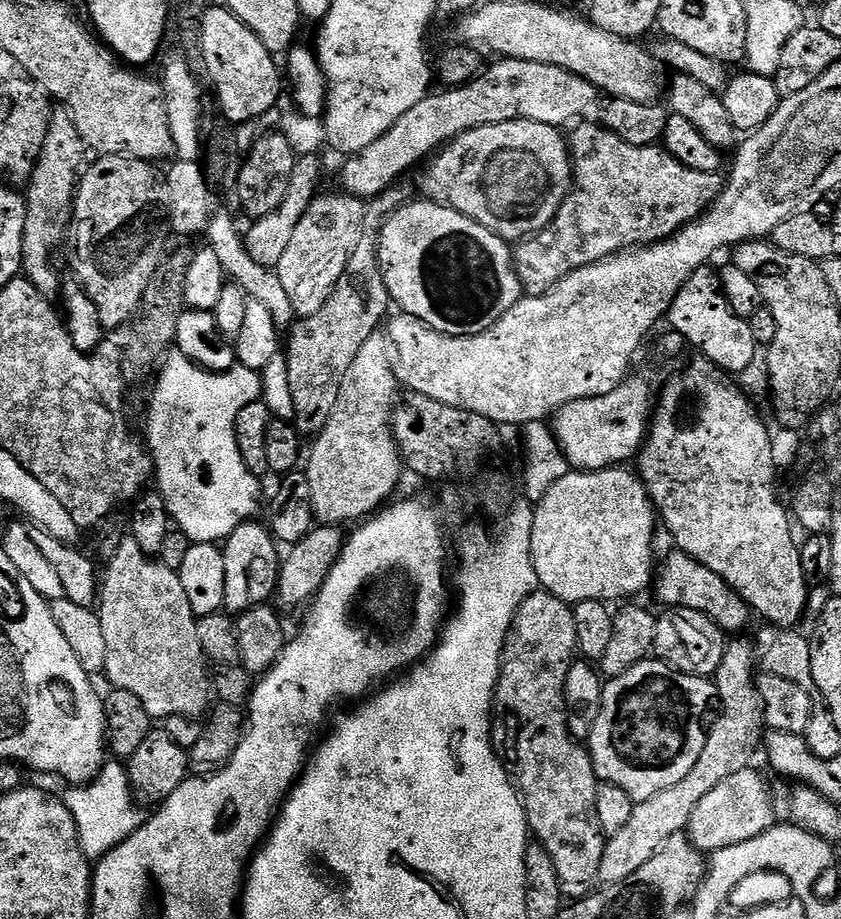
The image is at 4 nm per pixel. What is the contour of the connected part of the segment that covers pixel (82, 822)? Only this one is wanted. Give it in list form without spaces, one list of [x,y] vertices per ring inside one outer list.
[[[105,763],[96,779],[88,784],[69,787],[67,790],[69,792],[68,796],[66,795],[66,803],[78,826],[80,848],[89,861],[99,861],[109,850],[118,848],[123,840],[130,838],[130,834],[139,830],[142,815],[140,816],[135,802],[132,801],[134,793],[132,785],[128,783],[128,773],[123,763]]]

